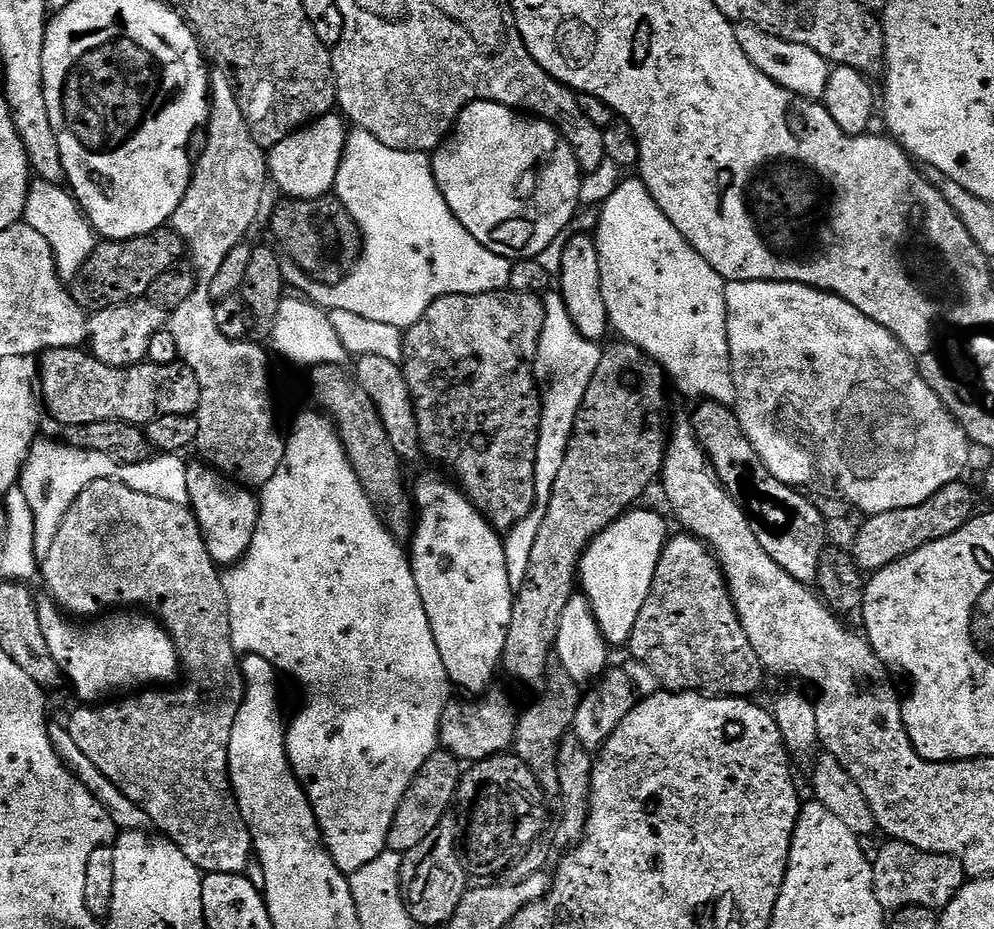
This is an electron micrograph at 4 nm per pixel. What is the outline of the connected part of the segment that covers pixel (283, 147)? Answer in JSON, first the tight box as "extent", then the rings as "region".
{"extent":[267,114,349,200],"region":[[[340,114],[319,116],[311,124],[292,132],[267,153],[268,175],[271,183],[294,200],[318,200],[335,189],[344,147],[348,141],[349,125]]]}

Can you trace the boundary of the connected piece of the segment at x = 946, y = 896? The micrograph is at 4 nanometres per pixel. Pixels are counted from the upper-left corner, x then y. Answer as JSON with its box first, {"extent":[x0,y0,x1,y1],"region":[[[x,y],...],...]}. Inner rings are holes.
{"extent":[872,839,965,913],"region":[[[889,839],[877,850],[872,860],[874,874],[874,894],[878,902],[889,913],[899,908],[922,906],[933,910],[943,910],[965,884],[964,867],[953,856],[934,854],[918,850],[901,840]]]}

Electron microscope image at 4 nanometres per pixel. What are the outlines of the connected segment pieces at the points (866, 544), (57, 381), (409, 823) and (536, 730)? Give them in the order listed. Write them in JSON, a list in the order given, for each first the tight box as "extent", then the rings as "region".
[{"extent":[850,482,977,574],"region":[[[964,482],[947,484],[942,490],[938,490],[938,494],[934,494],[918,506],[910,506],[902,510],[886,510],[877,516],[868,516],[852,548],[850,547],[850,555],[861,572],[865,574],[877,572],[914,554],[914,550],[930,542],[950,538],[950,534],[962,530],[962,526],[966,526],[977,512],[976,496],[964,485]]]},{"extent":[38,347,200,428],"region":[[[83,347],[51,348],[43,353],[38,360],[38,383],[47,415],[49,412],[58,423],[68,428],[107,420],[121,420],[127,424],[147,426],[150,422],[154,422],[154,418],[162,418],[166,414],[193,415],[200,400],[198,380],[191,369],[181,362],[166,366],[145,362],[129,368],[115,368],[106,366],[106,362],[98,362],[98,358],[94,358],[91,351]]]},{"extent":[387,750,462,854],"region":[[[437,750],[422,762],[422,770],[414,774],[398,810],[394,814],[394,822],[390,826],[387,851],[401,854],[414,850],[423,840],[430,838],[434,826],[442,822],[444,816],[449,815],[456,799],[456,791],[460,785],[462,775],[461,761],[454,754]]]},{"extent":[515,671,581,798],"region":[[[557,671],[547,677],[540,697],[525,712],[519,713],[516,721],[515,755],[519,756],[526,766],[538,778],[538,786],[544,791],[545,797],[552,798],[558,793],[558,750],[560,743],[572,731],[574,714],[580,705],[581,685],[574,682],[564,671]]]}]

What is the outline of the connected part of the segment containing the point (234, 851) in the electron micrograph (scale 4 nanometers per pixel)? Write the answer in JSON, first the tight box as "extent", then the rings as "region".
{"extent":[42,480,254,873],"region":[[[120,480],[90,482],[90,486],[86,486],[86,490],[82,490],[82,494],[78,494],[78,498],[70,506],[70,510],[66,510],[66,514],[62,518],[62,526],[58,526],[58,534],[54,534],[54,546],[50,546],[50,554],[46,554],[42,558],[42,578],[43,576],[44,584],[48,587],[49,593],[47,592],[47,595],[65,613],[71,614],[73,617],[99,617],[101,612],[96,604],[139,606],[159,620],[164,625],[165,630],[172,635],[172,641],[176,644],[176,652],[180,655],[183,671],[185,673],[189,672],[189,676],[185,678],[184,685],[181,688],[176,688],[173,692],[164,692],[168,690],[148,690],[143,694],[132,694],[127,698],[117,699],[115,702],[104,702],[99,706],[76,706],[80,708],[73,710],[72,717],[66,720],[66,727],[70,738],[74,738],[74,742],[78,745],[78,750],[82,750],[82,754],[86,754],[86,758],[90,758],[90,762],[94,762],[94,766],[98,766],[98,770],[102,770],[102,774],[106,774],[106,778],[110,778],[110,782],[114,782],[114,786],[118,786],[118,790],[122,790],[122,794],[126,794],[126,798],[130,798],[130,802],[134,802],[134,806],[138,806],[144,811],[149,821],[153,825],[157,824],[164,831],[161,833],[172,843],[179,846],[182,854],[186,854],[186,858],[190,858],[190,862],[194,862],[194,866],[199,868],[201,873],[247,873],[248,865],[253,863],[254,860],[252,835],[238,810],[238,802],[236,801],[236,795],[232,793],[232,783],[228,773],[230,730],[234,730],[234,718],[238,718],[238,710],[241,702],[244,701],[246,685],[244,675],[240,673],[238,653],[230,634],[230,610],[228,609],[228,599],[226,598],[222,572],[210,558],[204,536],[200,532],[200,523],[196,521],[196,516],[192,513],[191,507],[188,504],[170,502],[166,498],[158,498],[138,490],[130,490],[130,486],[126,486]]]}

